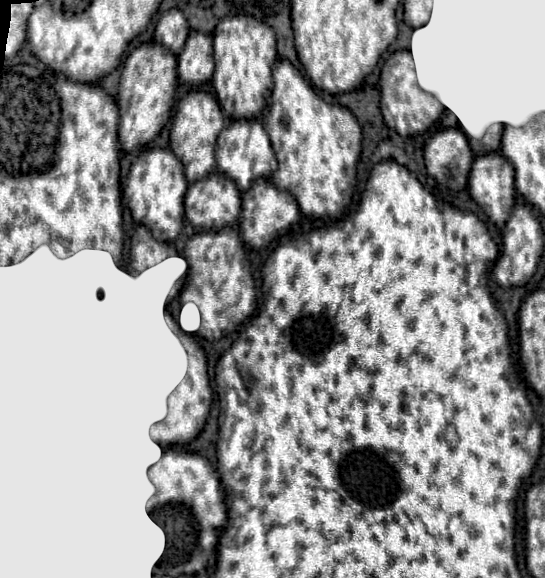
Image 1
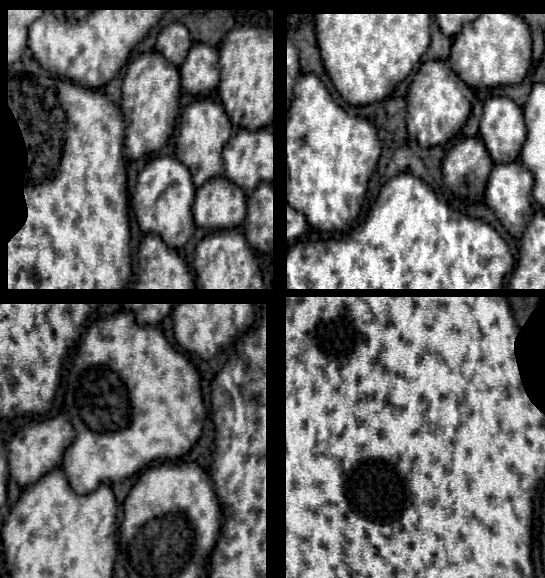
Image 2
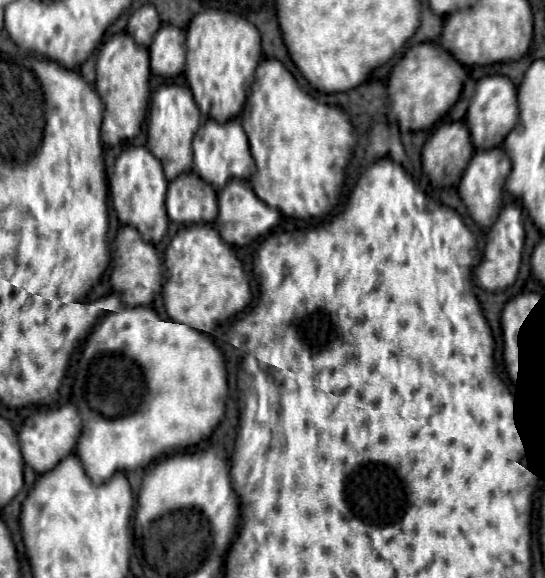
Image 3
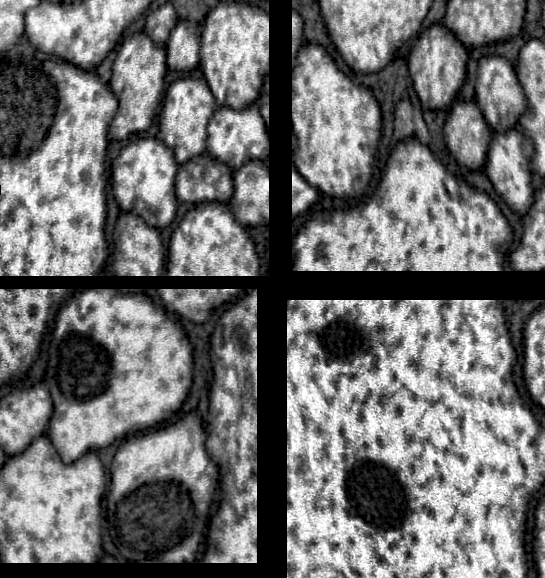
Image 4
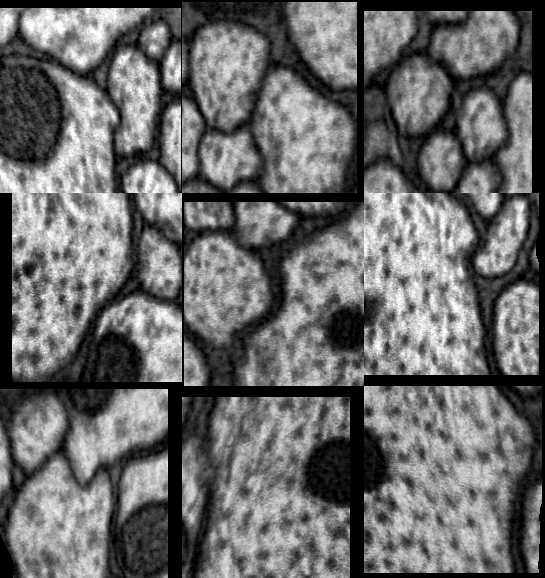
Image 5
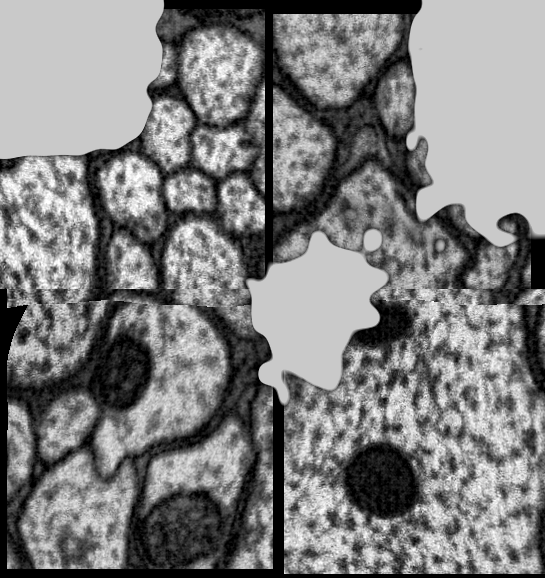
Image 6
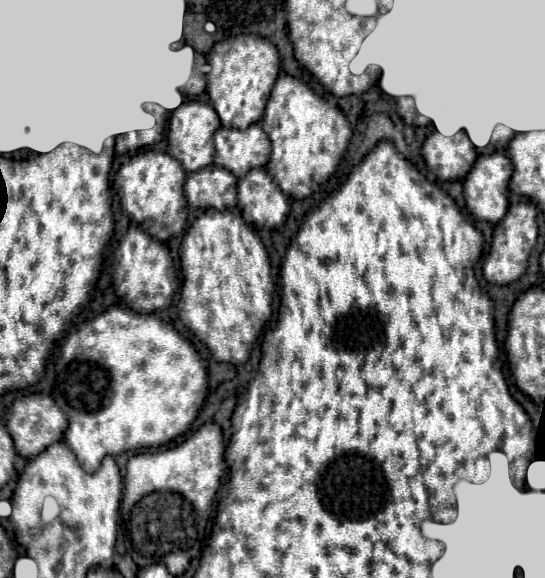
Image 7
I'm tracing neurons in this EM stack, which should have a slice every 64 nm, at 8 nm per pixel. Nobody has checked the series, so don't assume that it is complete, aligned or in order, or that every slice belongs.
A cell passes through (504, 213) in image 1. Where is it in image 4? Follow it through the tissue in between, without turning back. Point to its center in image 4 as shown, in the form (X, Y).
(508, 165)

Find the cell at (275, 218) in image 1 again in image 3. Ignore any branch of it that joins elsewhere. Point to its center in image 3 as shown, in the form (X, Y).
(242, 218)

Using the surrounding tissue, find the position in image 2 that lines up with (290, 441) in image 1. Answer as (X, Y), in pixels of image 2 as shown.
(304, 450)

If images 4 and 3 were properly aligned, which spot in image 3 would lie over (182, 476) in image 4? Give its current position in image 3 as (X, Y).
(204, 504)

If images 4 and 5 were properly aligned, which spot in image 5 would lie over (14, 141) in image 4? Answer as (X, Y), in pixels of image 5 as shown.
(29, 146)

